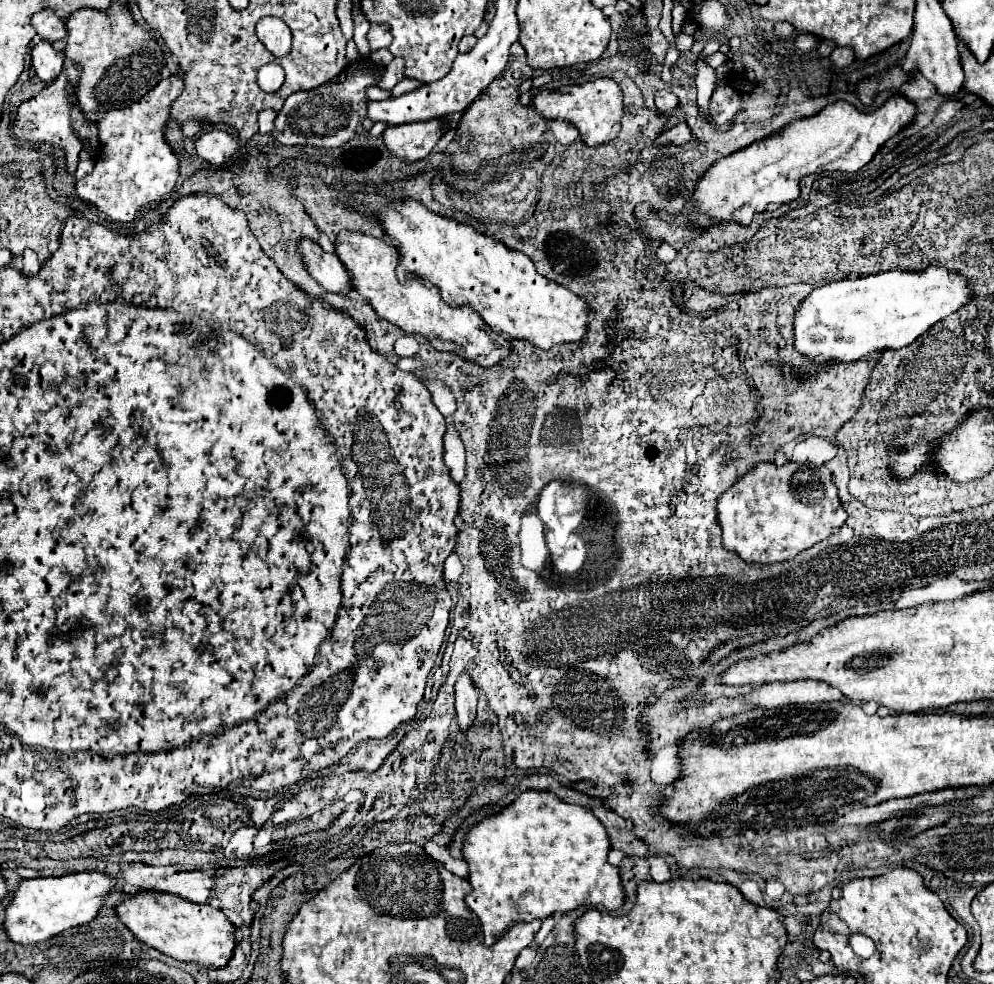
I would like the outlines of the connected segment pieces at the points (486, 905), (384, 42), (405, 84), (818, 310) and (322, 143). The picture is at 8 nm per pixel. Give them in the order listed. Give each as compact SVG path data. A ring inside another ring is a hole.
M526 791L522 793L512 805L508 805L502 813L494 815L494 817L486 817L484 821L480 821L474 829L468 831L468 839L464 843L464 859L470 867L470 885L472 885L472 893L466 897L468 907L478 915L480 923L482 923L482 933L484 933L484 943L486 945L494 945L512 925L516 923L526 923L526 921L534 921L540 919L544 921L546 917L554 915L554 913L568 913L574 911L578 907L588 907L588 905L604 905L608 911L616 911L624 905L624 887L622 887L622 879L618 873L616 865L610 865L608 859L608 851L610 851L610 837L606 833L606 827L594 817L594 813L586 807L580 805L570 805L560 801L558 797L554 797L554 793L534 793L534 791Z
M372 23L370 33L368 33L368 41L370 41L372 51L378 51L382 47L390 47L390 43L392 43L390 27L382 25L382 23Z
M402 79L394 89L392 89L392 95L400 95L400 93L408 93L412 89L418 89L422 87L422 81L418 79Z
M926 267L924 271L892 269L876 275L842 279L814 289L800 305L794 319L794 345L814 363L858 361L874 351L900 349L926 333L932 325L952 315L974 299L966 275Z
M358 59L350 63L340 75L338 81L328 81L318 89L292 93L276 119L274 137L282 145L312 145L312 147L342 147L352 141L356 135L356 127L366 119L366 87L378 85L372 69L382 69L374 63L366 63L366 59ZM314 123L318 123L318 137L314 137Z

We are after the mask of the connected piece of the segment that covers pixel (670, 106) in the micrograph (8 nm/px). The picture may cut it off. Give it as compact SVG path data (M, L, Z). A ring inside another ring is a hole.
M658 91L656 93L656 107L660 113L672 113L678 107L678 97L670 91Z

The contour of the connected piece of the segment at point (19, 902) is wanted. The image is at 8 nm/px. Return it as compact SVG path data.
M82 871L64 877L40 877L22 881L20 891L16 891L12 901L8 903L4 927L10 939L20 945L42 943L66 929L72 929L72 925L80 925L78 921L96 919L104 907L104 899L114 891L114 887L116 877L98 871Z

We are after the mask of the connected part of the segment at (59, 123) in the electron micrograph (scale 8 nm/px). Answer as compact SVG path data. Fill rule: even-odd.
M68 63L62 73L58 75L58 79L44 87L40 91L38 97L22 103L18 107L18 115L14 119L14 135L22 141L28 141L28 143L52 143L52 145L60 145L62 151L66 153L66 163L68 163L68 175L72 175L76 171L76 165L78 165L78 153L82 149L82 141L78 135L74 135L74 127L72 127L72 119L70 119L70 111L72 107L78 105L78 99L76 99L76 91L78 91L78 81L80 81L80 75L82 75L82 67L74 65L74 63ZM72 83L72 91L74 95L68 95L66 93L66 85Z

